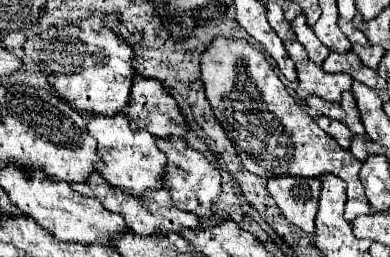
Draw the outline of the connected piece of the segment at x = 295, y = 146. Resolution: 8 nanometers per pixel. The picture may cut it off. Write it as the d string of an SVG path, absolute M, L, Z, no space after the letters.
M216 38L202 54L200 64L206 98L248 172L262 178L320 178L324 174L334 174L346 182L348 202L344 220L352 222L356 216L372 214L358 176L362 162L354 160L348 150L318 128L314 118L310 118L308 112L286 92L278 74L260 50L244 40Z

